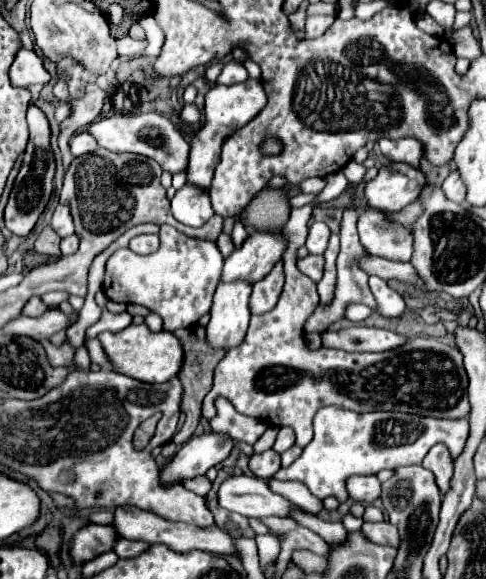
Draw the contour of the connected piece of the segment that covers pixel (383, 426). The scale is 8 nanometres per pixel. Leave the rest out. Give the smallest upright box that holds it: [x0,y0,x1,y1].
[273,407,469,503]

